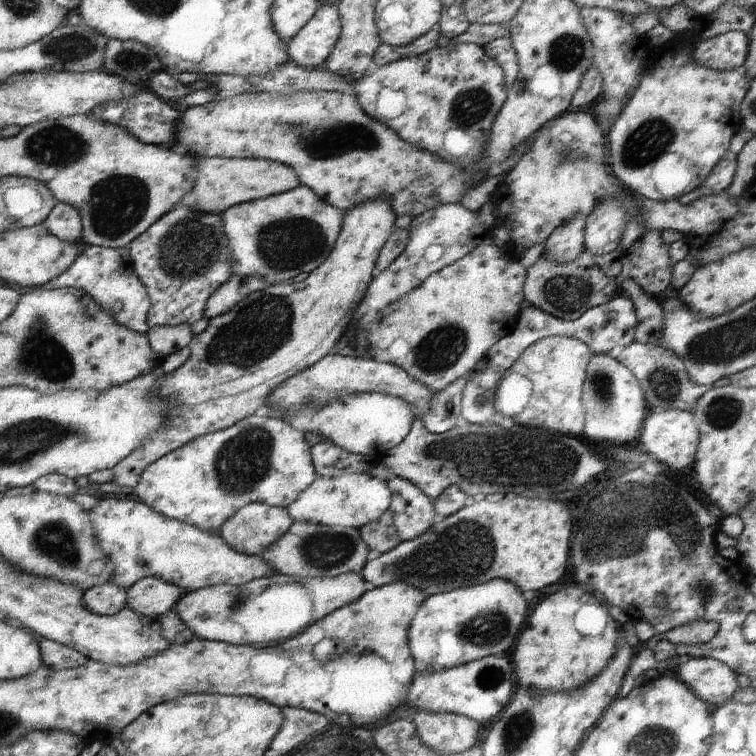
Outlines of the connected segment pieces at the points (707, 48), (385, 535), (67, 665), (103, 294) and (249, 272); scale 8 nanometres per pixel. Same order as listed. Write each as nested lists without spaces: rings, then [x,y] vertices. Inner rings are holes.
[[[730,31],[706,40],[695,41],[692,58],[694,62],[712,70],[736,70],[746,62],[748,34]]]
[[[389,510],[384,512],[378,520],[364,524],[359,531],[369,550],[376,550],[380,554],[388,552],[400,544],[400,538],[398,538],[398,532],[396,532],[396,526],[394,526]]]
[[[33,634],[40,646],[40,654],[42,655],[42,662],[49,666],[52,670],[70,670],[81,667],[89,661],[89,657],[85,657],[77,650],[68,648],[54,640],[48,638],[40,638],[38,634]]]
[[[88,245],[64,274],[60,274],[40,287],[44,289],[64,287],[84,289],[91,298],[94,298],[94,302],[102,310],[106,310],[118,324],[140,334],[145,334],[150,329],[148,324],[148,310],[151,307],[150,296],[134,272],[128,246],[113,249]]]
[[[306,185],[244,204],[222,213],[224,236],[230,246],[232,276],[260,278],[275,285],[292,280],[300,272],[316,270],[328,258],[340,236],[342,210],[326,204]]]

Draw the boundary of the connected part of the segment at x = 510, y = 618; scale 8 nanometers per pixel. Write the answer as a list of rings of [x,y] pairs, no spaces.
[[[490,580],[486,584],[457,588],[428,597],[409,626],[409,647],[410,654],[413,654],[415,670],[430,674],[439,669],[447,670],[482,660],[490,655],[506,655],[514,647],[522,628],[526,625],[529,597],[508,580]]]

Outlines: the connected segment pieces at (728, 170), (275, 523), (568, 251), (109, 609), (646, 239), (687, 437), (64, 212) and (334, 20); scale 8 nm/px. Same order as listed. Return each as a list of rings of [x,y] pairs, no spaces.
[[[728,150],[720,162],[714,166],[712,172],[704,178],[704,182],[694,188],[692,192],[684,194],[678,198],[681,205],[690,204],[690,202],[700,198],[700,196],[712,196],[712,194],[720,194],[724,192],[732,184],[737,166],[737,155]]]
[[[260,503],[247,504],[240,508],[230,520],[226,520],[218,533],[228,546],[233,547],[234,551],[260,556],[260,554],[264,554],[264,550],[268,546],[272,546],[278,538],[282,538],[288,532],[292,523],[292,517],[285,508]]]
[[[576,214],[564,226],[558,226],[545,240],[541,254],[552,264],[568,264],[584,252],[584,214]]]
[[[106,583],[83,592],[82,604],[97,615],[114,615],[127,606],[127,591],[116,584]]]
[[[661,232],[647,233],[622,254],[622,272],[619,277],[633,280],[649,295],[662,294],[672,282],[672,265],[669,244],[660,236]]]
[[[662,410],[651,412],[644,418],[638,446],[650,453],[662,466],[670,466],[674,470],[691,468],[698,448],[699,428],[692,411]]]
[[[57,203],[42,224],[46,230],[64,242],[80,242],[82,221],[78,211],[69,204]]]
[[[320,4],[308,24],[286,44],[288,56],[302,68],[323,68],[340,33],[340,15],[335,5]]]

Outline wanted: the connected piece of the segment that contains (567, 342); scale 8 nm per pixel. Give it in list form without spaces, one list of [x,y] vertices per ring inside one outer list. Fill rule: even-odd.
[[[559,336],[540,339],[524,350],[505,374],[510,376],[518,373],[532,382],[532,394],[526,408],[518,414],[518,424],[546,428],[568,436],[582,436],[585,414],[582,389],[586,367],[592,355],[593,352],[580,340]]]

